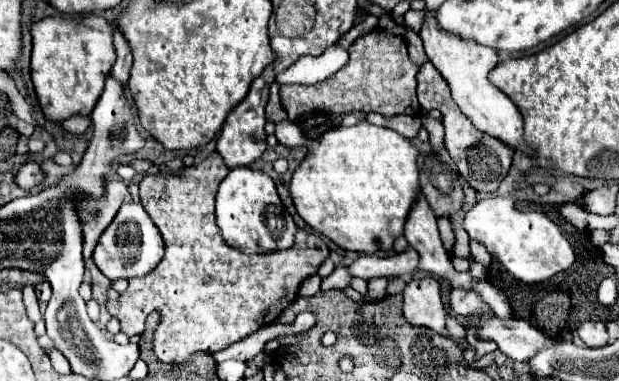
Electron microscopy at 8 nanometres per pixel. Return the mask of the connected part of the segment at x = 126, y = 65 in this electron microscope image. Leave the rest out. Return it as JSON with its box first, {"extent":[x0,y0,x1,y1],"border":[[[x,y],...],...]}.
{"extent":[111,28,131,86],"border":[[[115,28],[113,44],[115,44],[115,50],[117,50],[117,62],[115,62],[113,70],[111,70],[111,76],[121,86],[125,86],[127,80],[129,80],[129,72],[131,72],[131,50],[129,50],[129,44],[125,42],[125,38],[121,36],[121,32],[117,28]]]}

